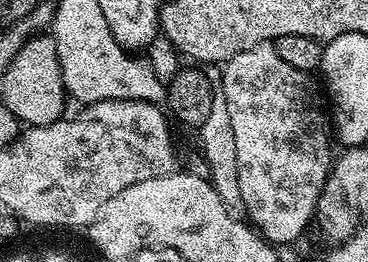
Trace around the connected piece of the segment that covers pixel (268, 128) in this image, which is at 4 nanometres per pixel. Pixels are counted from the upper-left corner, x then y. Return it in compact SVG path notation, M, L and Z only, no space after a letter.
M271 42L259 43L254 49L246 49L242 53L238 53L234 58L229 59L223 64L222 71L224 76L221 77L220 83L224 86L222 100L226 103L226 109L229 110L230 127L234 133L235 156L237 158L238 186L239 192L242 193L242 201L244 202L244 215L247 222L251 224L255 230L259 231L263 239L268 240L273 245L281 245L280 243L292 243L304 230L307 229L308 223L313 222L316 214L316 206L320 200L320 194L324 191L324 186L328 180L328 174L332 171L334 162L334 154L332 155L332 147L334 148L334 139L330 134L330 123L324 120L324 111L320 108L320 103L316 100L316 91L312 88L309 72L294 69L292 65L286 65L286 61L282 61L282 57L278 57L275 46Z

